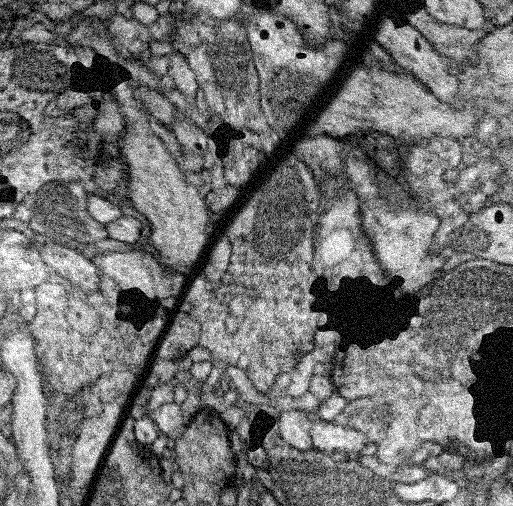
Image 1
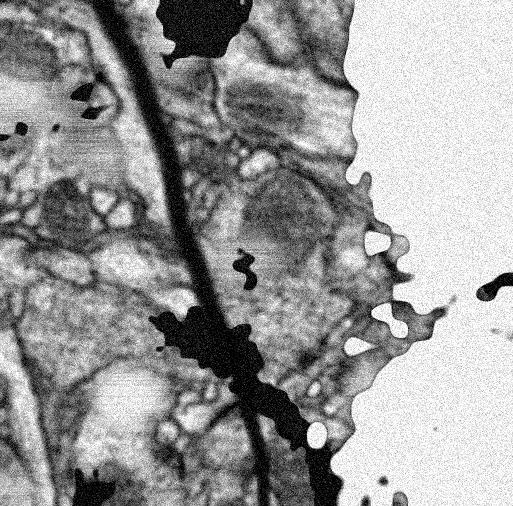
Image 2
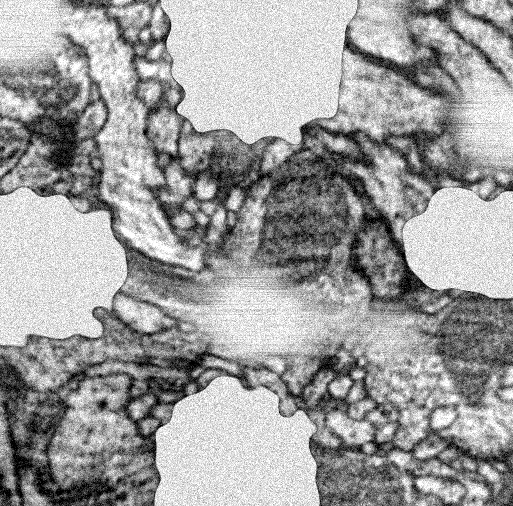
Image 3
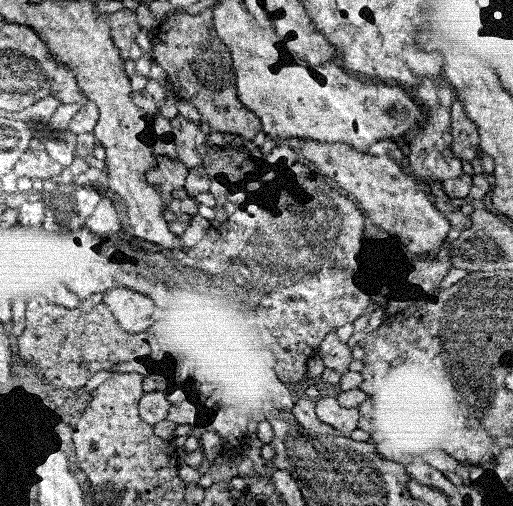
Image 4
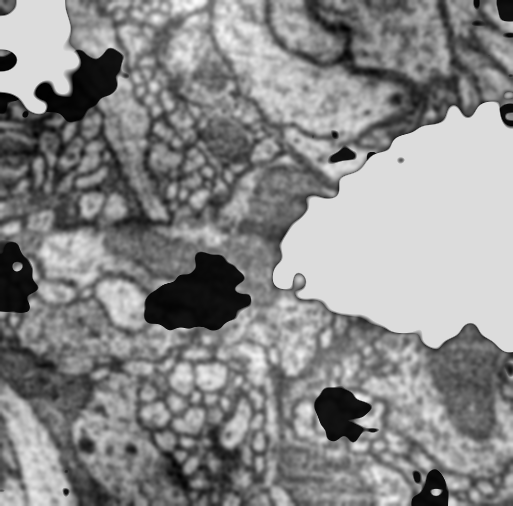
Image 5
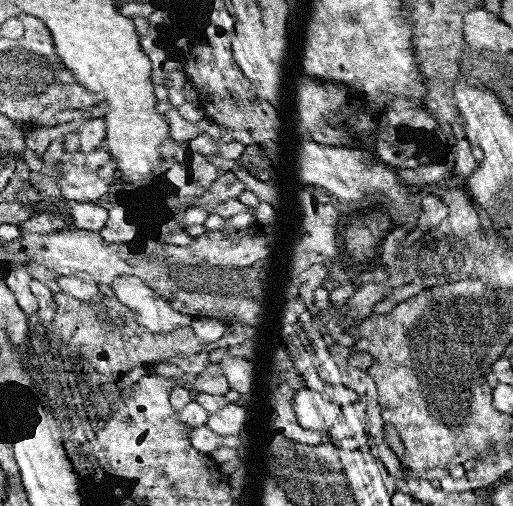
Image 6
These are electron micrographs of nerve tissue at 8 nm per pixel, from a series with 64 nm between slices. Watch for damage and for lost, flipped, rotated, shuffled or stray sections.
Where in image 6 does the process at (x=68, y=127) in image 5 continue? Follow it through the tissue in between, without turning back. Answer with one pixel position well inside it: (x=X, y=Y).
(x=55, y=151)

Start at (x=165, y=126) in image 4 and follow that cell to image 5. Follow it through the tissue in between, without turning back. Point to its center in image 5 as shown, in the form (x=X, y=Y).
(x=161, y=128)

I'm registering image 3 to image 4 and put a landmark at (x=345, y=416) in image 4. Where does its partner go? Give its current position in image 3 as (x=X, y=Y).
(x=356, y=427)

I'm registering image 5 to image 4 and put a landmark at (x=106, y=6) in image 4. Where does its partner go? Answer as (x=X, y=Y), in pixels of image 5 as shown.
(x=110, y=16)

